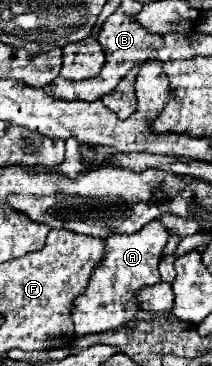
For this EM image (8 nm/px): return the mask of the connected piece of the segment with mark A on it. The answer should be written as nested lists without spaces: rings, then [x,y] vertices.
[[[156,220],[156,222],[148,222],[140,232],[132,236],[110,236],[106,240],[106,248],[100,264],[96,264],[84,294],[78,296],[72,306],[76,336],[114,330],[126,324],[128,320],[132,320],[140,312],[136,294],[140,292],[142,286],[160,282],[158,262],[164,256],[164,246],[168,242],[168,236],[170,236],[168,230],[162,226],[160,220]]]

